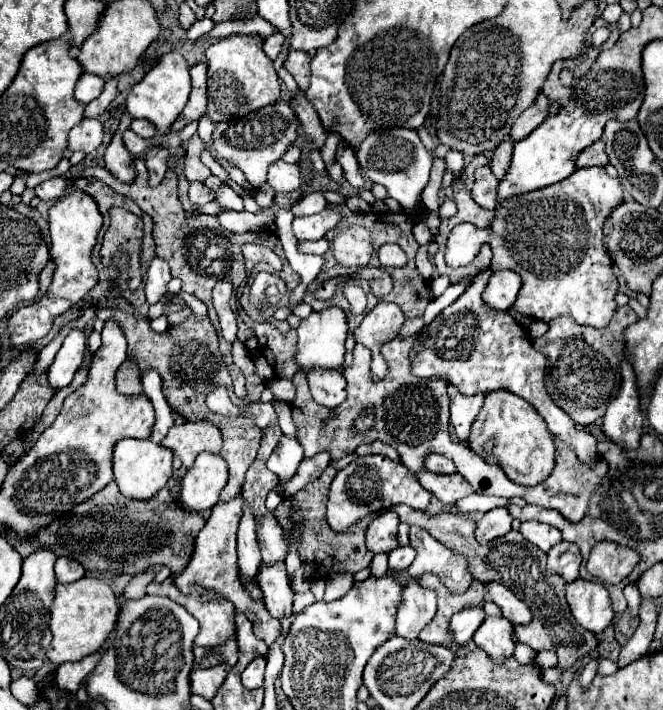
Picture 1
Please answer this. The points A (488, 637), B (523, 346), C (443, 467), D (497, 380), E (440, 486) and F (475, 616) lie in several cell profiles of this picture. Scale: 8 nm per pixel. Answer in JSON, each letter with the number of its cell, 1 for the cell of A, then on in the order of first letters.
{"A":1,"B":2,"C":3,"D":2,"E":4,"F":5}

